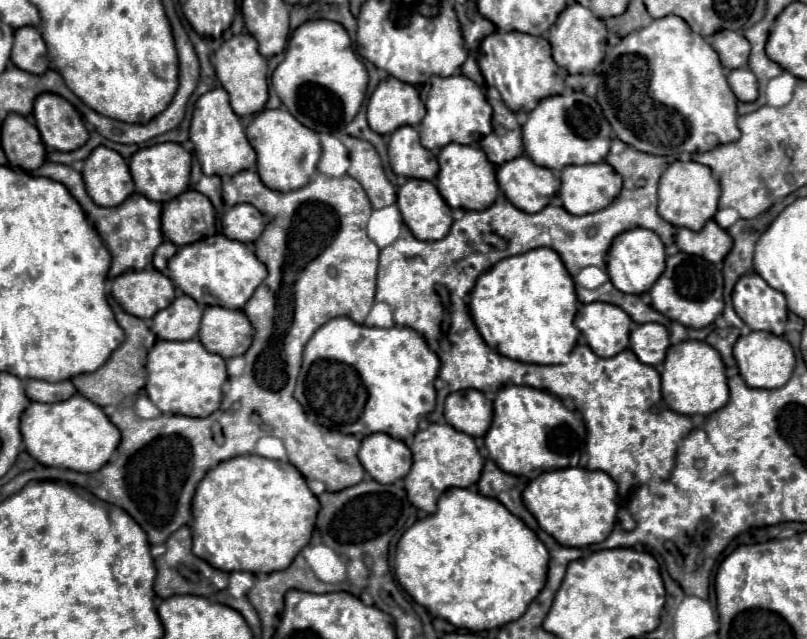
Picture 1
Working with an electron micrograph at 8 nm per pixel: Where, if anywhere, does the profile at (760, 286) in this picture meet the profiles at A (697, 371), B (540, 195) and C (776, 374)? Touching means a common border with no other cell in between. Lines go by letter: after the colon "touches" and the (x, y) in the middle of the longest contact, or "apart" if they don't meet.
A: apart
B: apart
C: touches (767, 332)

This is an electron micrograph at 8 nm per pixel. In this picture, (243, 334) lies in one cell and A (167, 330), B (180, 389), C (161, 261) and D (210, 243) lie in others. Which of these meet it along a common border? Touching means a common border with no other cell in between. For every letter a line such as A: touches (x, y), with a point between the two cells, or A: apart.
A: touches (200, 322)
B: touches (209, 351)
C: apart
D: touches (223, 307)

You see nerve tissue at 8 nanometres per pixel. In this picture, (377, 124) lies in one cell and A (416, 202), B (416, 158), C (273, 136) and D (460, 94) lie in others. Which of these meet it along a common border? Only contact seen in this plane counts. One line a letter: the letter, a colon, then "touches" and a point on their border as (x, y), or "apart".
A: apart
B: touches (401, 127)
C: apart
D: touches (425, 112)

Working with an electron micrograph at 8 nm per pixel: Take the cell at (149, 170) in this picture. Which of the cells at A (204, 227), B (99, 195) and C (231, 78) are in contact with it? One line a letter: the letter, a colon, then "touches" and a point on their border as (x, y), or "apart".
A: touches (176, 196)
B: touches (131, 175)
C: apart

